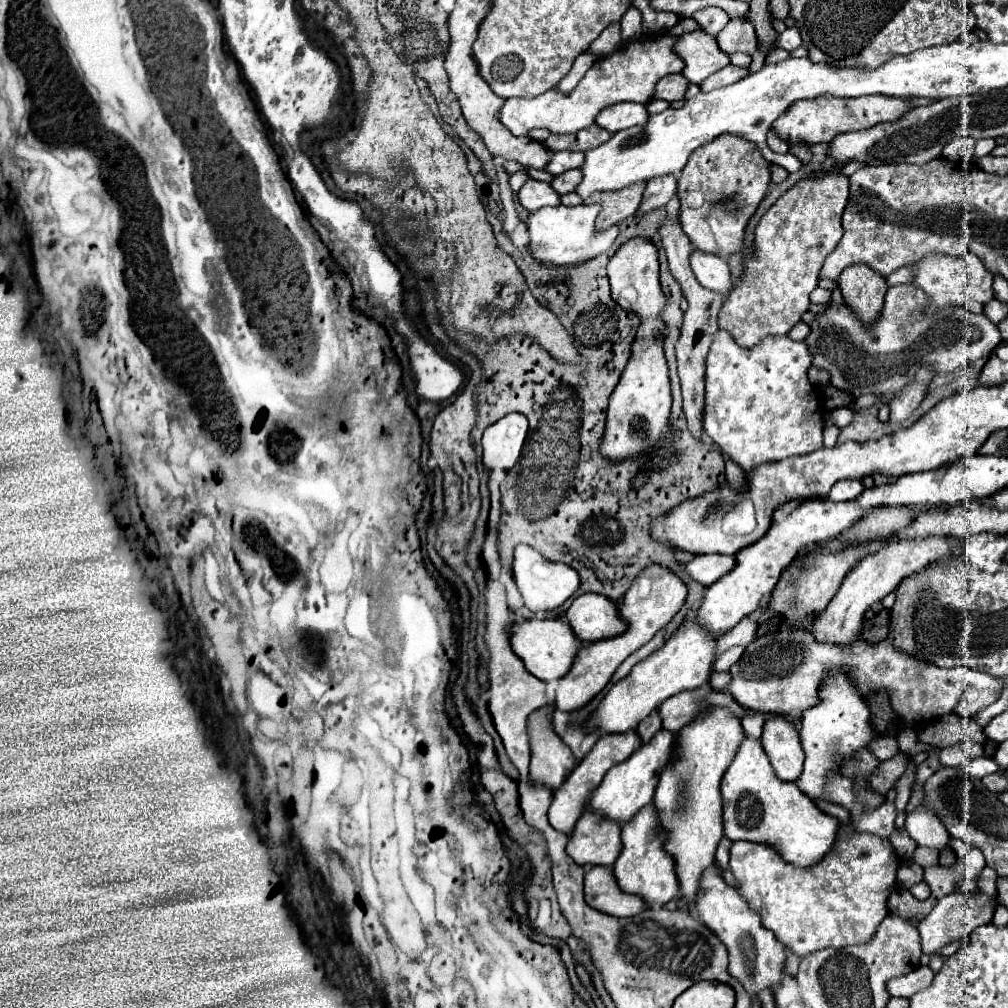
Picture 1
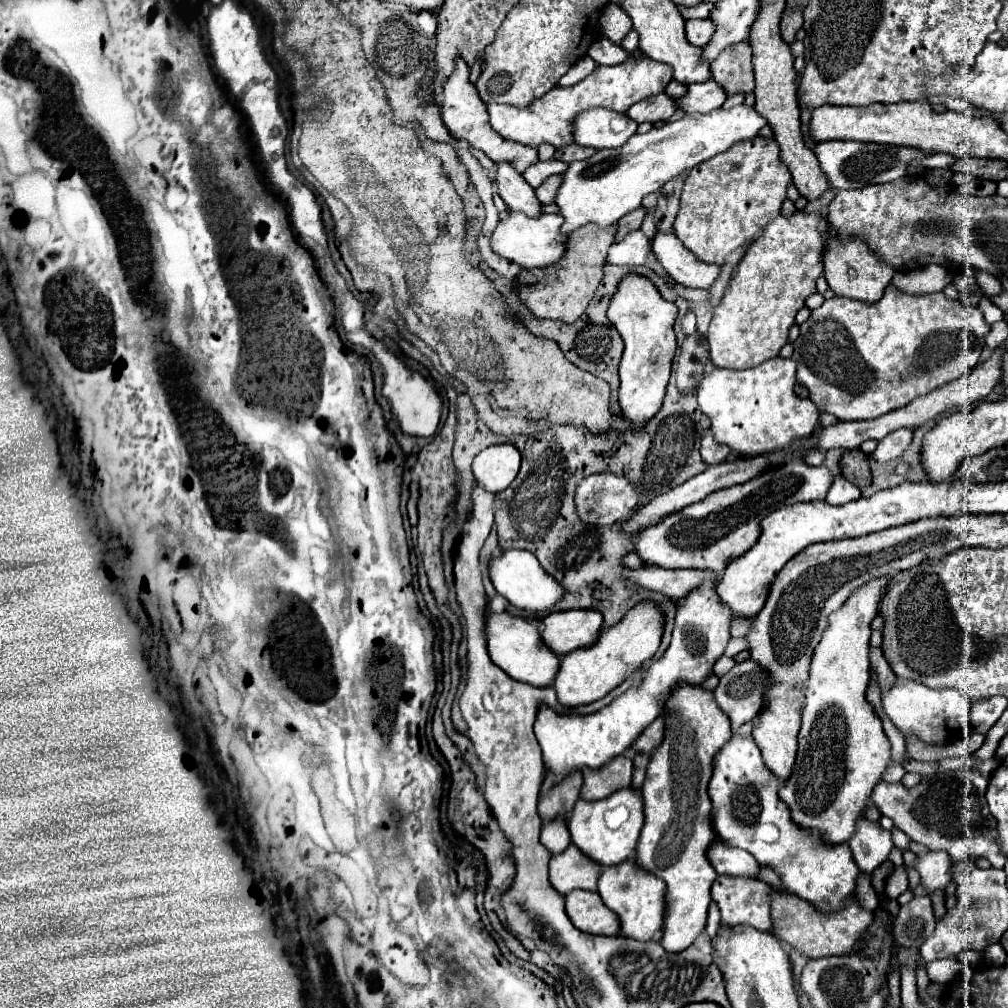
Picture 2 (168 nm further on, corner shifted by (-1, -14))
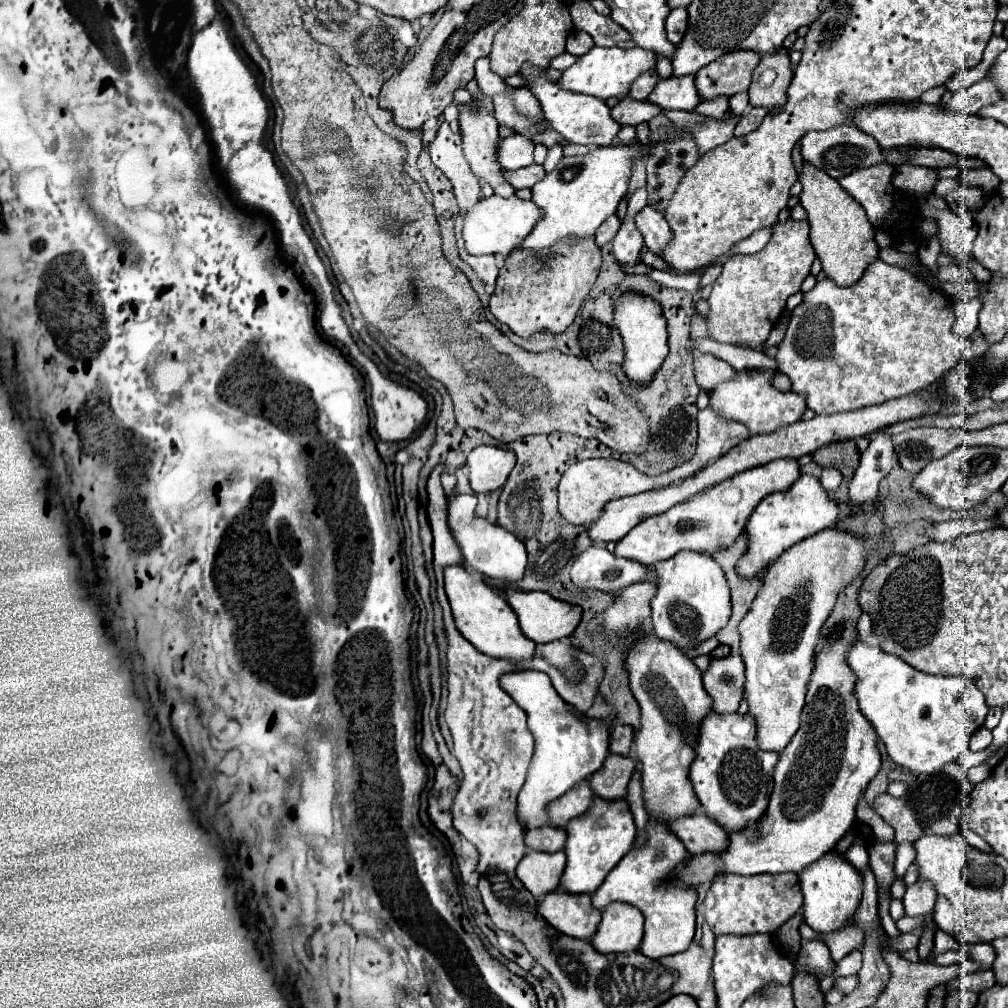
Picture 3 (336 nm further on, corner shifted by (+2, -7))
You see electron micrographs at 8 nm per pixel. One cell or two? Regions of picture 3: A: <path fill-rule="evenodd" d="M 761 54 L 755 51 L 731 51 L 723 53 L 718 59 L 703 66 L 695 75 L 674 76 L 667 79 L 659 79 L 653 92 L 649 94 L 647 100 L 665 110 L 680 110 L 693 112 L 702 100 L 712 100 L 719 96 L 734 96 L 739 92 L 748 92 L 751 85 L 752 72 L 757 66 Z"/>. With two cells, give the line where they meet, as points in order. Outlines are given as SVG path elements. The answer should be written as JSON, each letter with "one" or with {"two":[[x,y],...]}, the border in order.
{"A":{"two":[[694,75],[695,89],[702,99]]}}

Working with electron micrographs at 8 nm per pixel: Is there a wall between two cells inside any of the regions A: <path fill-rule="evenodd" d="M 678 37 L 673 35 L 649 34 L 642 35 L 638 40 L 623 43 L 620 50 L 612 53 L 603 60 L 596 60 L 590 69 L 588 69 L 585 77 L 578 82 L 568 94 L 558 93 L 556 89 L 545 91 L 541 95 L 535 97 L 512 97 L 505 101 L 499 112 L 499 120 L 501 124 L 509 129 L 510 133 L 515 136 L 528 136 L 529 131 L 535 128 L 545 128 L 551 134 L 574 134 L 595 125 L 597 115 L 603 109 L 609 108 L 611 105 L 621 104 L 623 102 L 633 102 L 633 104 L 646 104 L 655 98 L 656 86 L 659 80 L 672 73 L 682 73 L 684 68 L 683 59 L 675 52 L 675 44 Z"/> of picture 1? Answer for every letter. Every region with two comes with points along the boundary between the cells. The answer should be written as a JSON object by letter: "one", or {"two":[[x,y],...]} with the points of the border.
{"A":"one"}

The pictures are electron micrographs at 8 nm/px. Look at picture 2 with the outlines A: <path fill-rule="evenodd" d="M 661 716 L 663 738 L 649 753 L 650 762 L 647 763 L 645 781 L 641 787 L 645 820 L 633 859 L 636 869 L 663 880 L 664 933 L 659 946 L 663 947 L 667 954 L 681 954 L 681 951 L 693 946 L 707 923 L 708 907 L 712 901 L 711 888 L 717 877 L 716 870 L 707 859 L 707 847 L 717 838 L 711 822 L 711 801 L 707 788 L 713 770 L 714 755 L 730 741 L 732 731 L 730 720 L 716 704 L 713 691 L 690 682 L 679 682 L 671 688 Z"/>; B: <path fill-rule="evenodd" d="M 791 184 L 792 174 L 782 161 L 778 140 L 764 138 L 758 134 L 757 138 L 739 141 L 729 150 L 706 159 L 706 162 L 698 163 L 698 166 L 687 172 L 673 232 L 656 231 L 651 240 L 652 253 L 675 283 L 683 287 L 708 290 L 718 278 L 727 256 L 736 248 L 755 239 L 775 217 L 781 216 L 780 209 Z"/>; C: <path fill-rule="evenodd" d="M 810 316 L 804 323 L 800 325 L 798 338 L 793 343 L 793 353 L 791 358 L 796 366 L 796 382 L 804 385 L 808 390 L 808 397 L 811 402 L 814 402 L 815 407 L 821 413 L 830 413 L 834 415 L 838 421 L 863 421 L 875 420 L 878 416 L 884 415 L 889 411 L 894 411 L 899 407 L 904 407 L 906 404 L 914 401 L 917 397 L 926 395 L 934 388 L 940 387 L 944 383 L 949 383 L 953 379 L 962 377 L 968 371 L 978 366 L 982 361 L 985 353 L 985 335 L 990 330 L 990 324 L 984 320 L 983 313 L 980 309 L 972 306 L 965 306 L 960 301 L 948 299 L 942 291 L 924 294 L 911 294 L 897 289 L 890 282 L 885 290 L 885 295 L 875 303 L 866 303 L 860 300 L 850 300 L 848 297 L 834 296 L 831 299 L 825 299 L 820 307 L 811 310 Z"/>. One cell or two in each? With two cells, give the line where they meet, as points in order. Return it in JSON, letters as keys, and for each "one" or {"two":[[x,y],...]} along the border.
{"A":"one","B":{"two":[[673,232],[699,261],[718,264],[721,267]]},"C":"one"}

